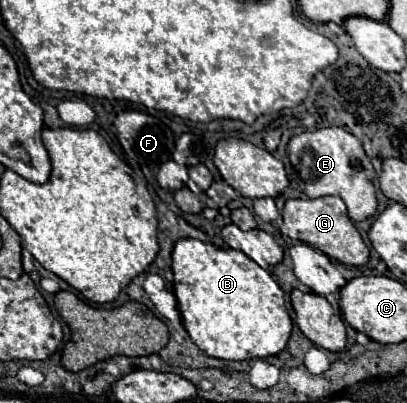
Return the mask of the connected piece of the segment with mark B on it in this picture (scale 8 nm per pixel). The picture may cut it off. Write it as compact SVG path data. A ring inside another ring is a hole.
M180 239L172 251L172 273L174 273L174 293L178 299L178 309L182 323L190 339L210 357L224 361L240 359L266 359L278 355L286 349L292 331L292 319L284 305L284 293L272 275L236 249L220 249L212 243L198 239Z

